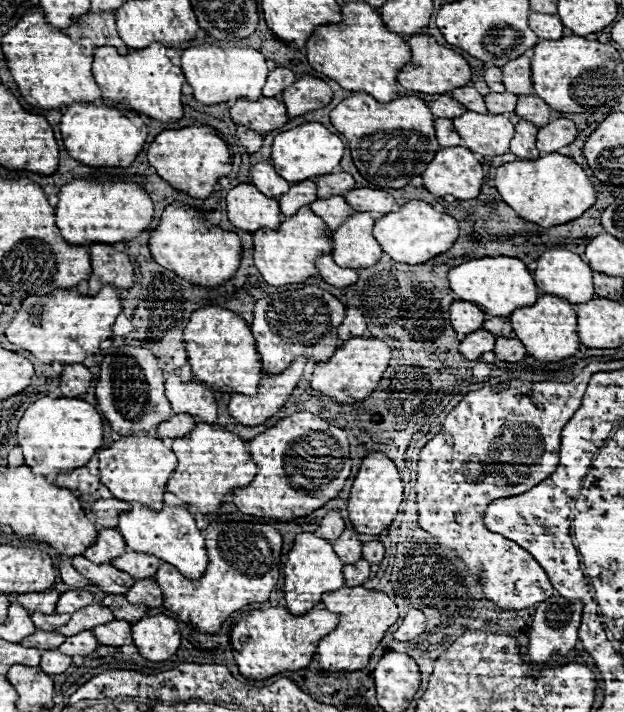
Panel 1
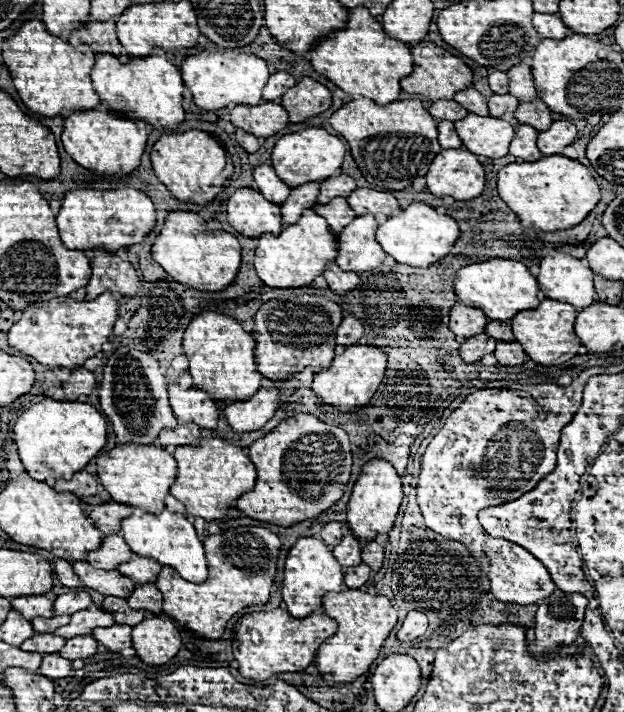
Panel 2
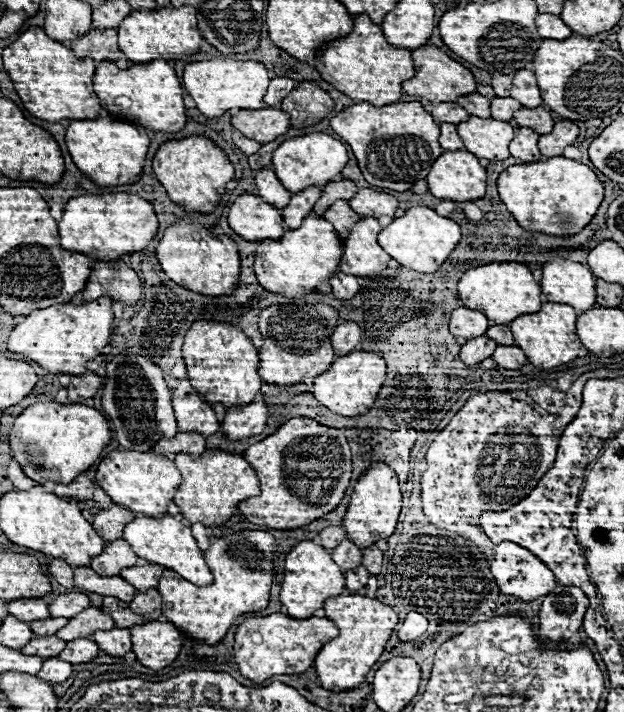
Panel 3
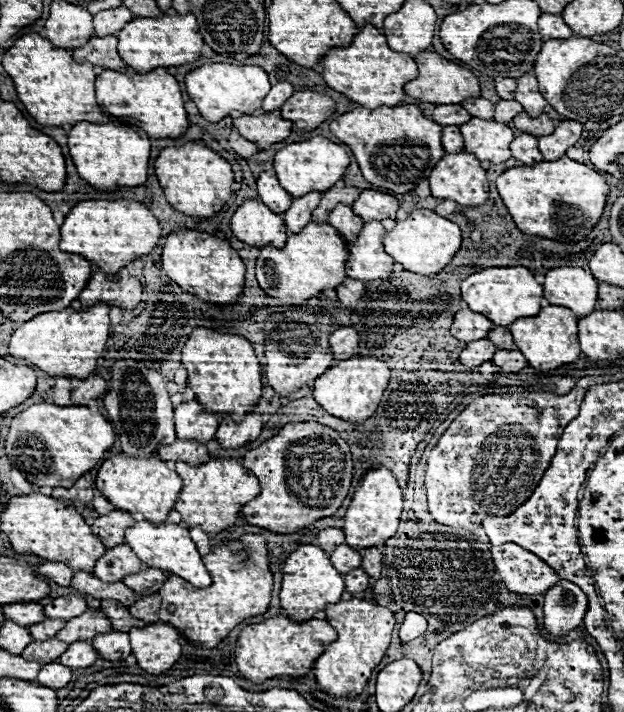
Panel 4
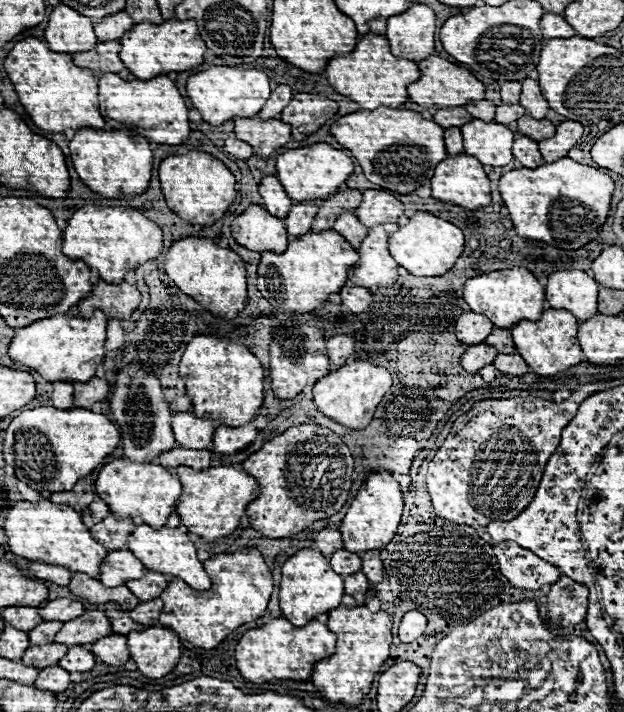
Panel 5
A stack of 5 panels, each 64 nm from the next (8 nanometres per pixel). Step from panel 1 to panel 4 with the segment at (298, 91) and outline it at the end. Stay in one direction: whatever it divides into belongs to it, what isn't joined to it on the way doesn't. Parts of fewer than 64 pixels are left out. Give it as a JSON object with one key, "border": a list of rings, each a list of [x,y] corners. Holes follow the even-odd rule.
{"border":[[[300,90],[294,92],[286,104],[282,104],[280,114],[282,118],[294,124],[294,130],[314,130],[318,128],[328,116],[336,110],[336,102],[330,96],[324,96],[314,90]]]}

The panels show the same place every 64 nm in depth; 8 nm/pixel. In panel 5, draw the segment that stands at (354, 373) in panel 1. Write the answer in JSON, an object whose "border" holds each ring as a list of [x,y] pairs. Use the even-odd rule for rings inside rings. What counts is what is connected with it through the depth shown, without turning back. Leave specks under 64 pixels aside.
{"border":[[[352,360],[346,362],[342,368],[328,372],[324,378],[316,380],[314,384],[314,402],[318,410],[324,412],[324,416],[350,426],[350,428],[364,428],[370,424],[376,406],[380,404],[382,396],[390,390],[390,374],[384,366],[376,366],[366,360]]]}

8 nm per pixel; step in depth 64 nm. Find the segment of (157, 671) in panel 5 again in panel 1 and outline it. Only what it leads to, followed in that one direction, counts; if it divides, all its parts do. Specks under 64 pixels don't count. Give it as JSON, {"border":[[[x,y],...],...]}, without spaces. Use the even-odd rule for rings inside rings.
{"border":[[[166,614],[140,618],[132,624],[132,638],[144,658],[152,662],[168,660],[180,646],[178,622]]]}

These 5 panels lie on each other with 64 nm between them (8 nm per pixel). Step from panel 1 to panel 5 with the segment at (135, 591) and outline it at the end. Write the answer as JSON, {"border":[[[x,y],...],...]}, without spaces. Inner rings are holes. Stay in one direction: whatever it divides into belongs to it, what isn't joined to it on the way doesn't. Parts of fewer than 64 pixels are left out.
{"border":[[[154,598],[148,602],[140,602],[134,612],[130,612],[130,618],[144,624],[144,626],[158,626],[158,616],[162,612],[162,600]]]}

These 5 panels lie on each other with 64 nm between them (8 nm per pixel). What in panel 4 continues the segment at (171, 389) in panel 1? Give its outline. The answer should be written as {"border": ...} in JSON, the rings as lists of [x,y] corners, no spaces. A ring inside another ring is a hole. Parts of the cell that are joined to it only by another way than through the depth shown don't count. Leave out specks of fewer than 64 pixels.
{"border":[[[188,400],[176,406],[174,410],[176,434],[182,440],[196,440],[206,444],[214,438],[218,430],[218,420],[214,414],[206,412],[198,400]]]}

